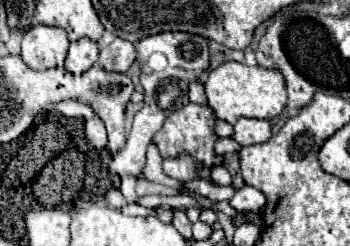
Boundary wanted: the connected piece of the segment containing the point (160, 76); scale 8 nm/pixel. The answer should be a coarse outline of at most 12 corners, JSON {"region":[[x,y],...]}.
{"region":[[163,32],[135,44],[145,106],[109,172],[137,176],[165,118],[189,104],[209,40]]}

